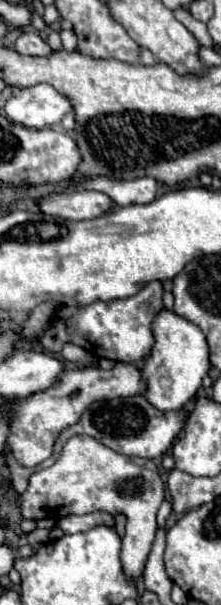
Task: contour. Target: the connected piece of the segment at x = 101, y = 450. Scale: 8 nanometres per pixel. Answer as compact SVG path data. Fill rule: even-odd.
M78 434L78 436L72 436L66 442L66 446L60 452L60 458L50 468L38 470L28 478L26 492L18 494L18 506L20 506L22 518L30 518L30 520L42 520L42 518L48 518L48 516L50 518L62 518L62 516L68 516L72 512L76 516L90 514L90 512L96 512L96 510L122 512L128 518L126 534L124 534L124 542L122 542L122 564L124 564L126 576L138 580L142 576L146 558L150 554L150 548L152 548L152 542L154 542L154 536L156 536L156 530L158 530L156 512L158 512L164 496L166 496L166 488L164 488L164 482L160 478L158 464L154 460L118 454L118 452L110 450L108 446L100 444L98 440Z

